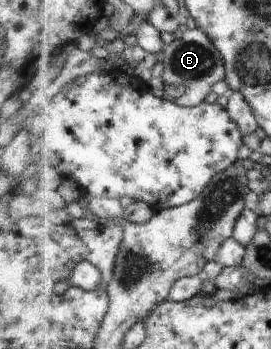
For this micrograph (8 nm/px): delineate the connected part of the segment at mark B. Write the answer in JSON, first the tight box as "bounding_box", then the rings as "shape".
{"bounding_box":[164,27,227,107],"shape":[[[199,27],[177,36],[171,44],[166,45],[164,52],[164,97],[180,105],[196,107],[203,104],[212,93],[214,85],[226,79],[227,69],[223,53],[213,43],[212,38]]]}

